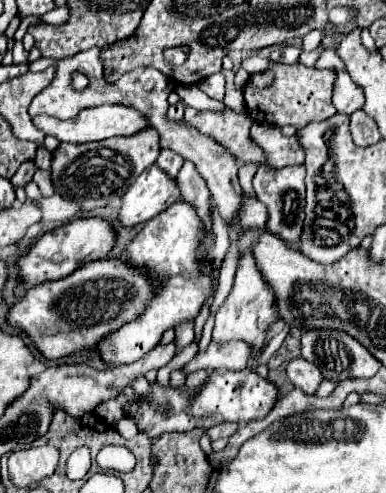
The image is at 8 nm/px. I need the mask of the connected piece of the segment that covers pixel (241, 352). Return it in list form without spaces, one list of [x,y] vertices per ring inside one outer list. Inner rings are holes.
[[[232,340],[226,344],[212,342],[206,352],[196,354],[184,368],[186,374],[194,370],[244,370],[250,360],[250,346],[240,340]]]

